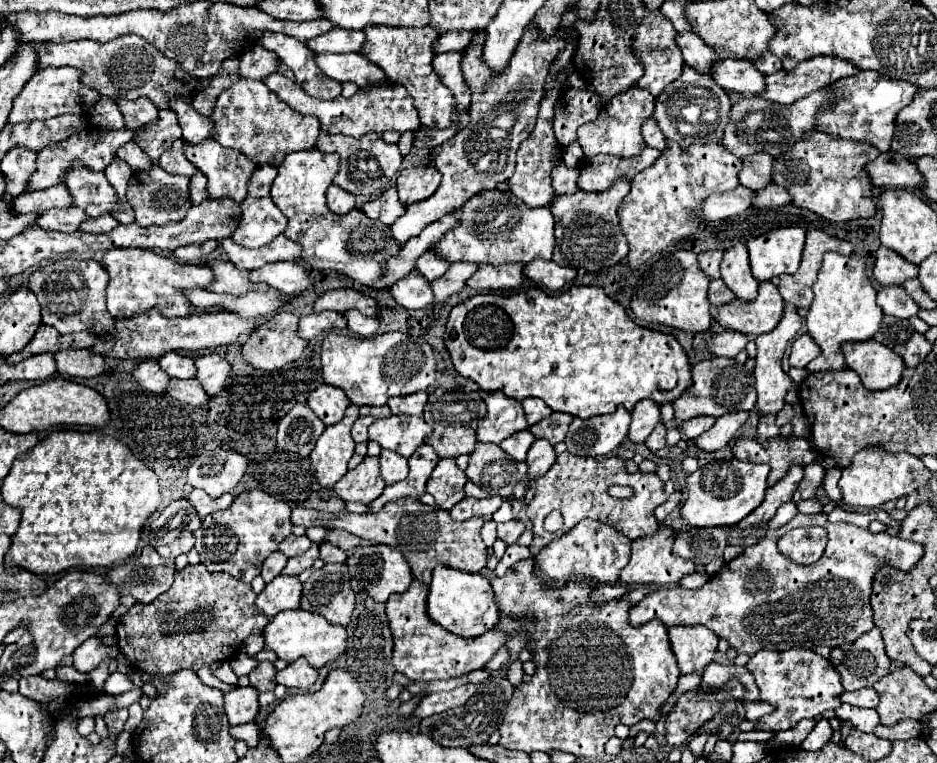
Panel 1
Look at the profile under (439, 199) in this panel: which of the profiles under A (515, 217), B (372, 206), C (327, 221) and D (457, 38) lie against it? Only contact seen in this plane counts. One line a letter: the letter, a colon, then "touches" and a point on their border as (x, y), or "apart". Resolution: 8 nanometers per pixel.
A: touches (475, 194)
B: touches (399, 216)
C: touches (394, 237)
D: touches (469, 44)

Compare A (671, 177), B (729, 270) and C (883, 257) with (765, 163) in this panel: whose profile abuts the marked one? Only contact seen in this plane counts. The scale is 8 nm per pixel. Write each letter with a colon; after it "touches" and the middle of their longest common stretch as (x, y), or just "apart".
A: touches (739, 171)
B: apart
C: apart

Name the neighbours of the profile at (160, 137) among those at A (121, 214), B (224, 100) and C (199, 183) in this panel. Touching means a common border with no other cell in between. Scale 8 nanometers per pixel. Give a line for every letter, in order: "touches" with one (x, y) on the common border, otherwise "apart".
A: apart
B: apart
C: apart

